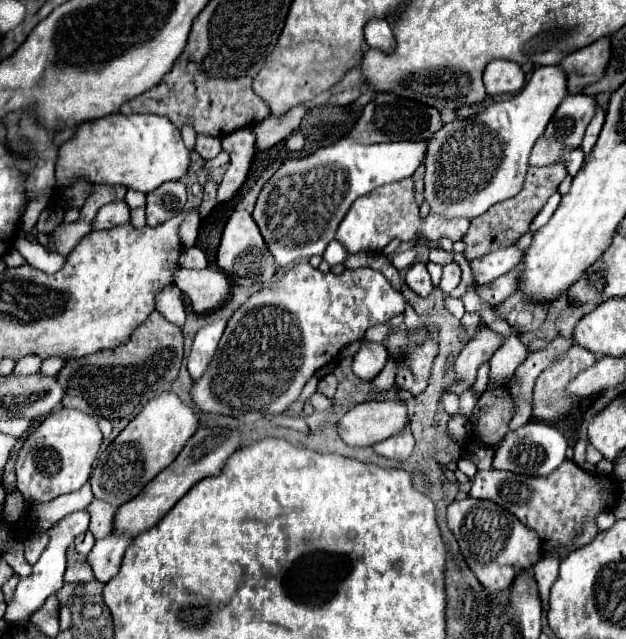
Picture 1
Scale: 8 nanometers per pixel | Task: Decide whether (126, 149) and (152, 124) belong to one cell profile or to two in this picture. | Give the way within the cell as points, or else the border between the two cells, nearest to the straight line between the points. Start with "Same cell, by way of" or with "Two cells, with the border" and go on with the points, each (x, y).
Same cell, by way of (142, 144)

